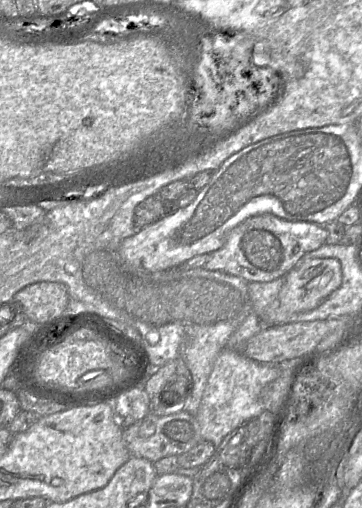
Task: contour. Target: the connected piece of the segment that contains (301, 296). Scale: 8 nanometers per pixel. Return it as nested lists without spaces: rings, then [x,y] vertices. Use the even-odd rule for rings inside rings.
[[[315,258],[285,275],[278,300],[289,311],[310,311],[321,305],[341,283],[342,269],[337,259]]]

